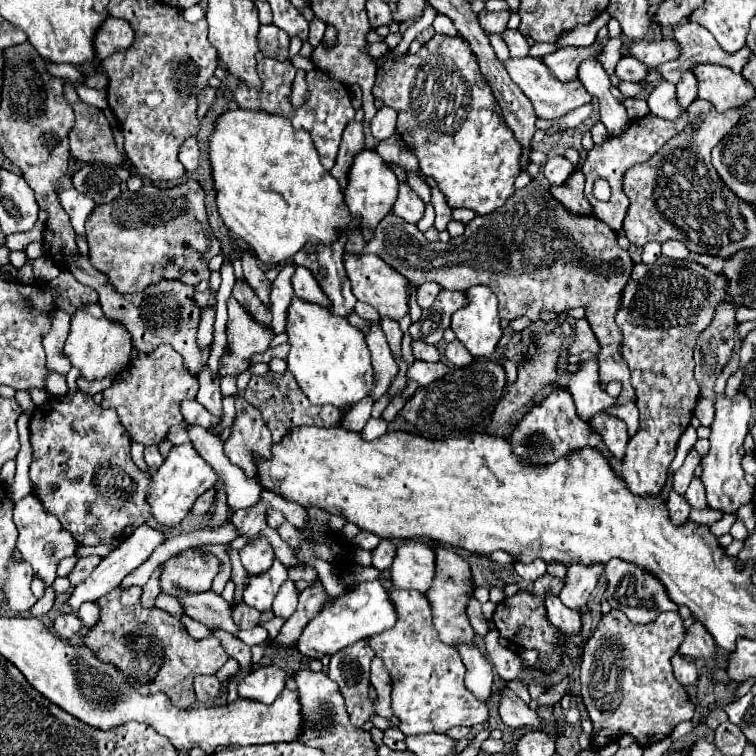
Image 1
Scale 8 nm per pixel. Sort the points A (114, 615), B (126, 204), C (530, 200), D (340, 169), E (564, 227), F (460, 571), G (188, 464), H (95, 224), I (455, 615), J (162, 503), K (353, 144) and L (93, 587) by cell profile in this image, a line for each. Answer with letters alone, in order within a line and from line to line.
A
B H
C E
D K
F I
G J
L

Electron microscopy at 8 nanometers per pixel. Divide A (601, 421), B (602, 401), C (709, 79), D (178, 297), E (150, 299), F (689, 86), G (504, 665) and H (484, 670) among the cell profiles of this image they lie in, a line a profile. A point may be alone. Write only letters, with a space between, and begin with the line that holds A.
A
B
C
D E
F
G
H

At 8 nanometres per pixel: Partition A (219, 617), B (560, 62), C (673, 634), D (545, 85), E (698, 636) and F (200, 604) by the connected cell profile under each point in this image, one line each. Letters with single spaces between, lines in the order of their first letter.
A F
B
C
D
E

